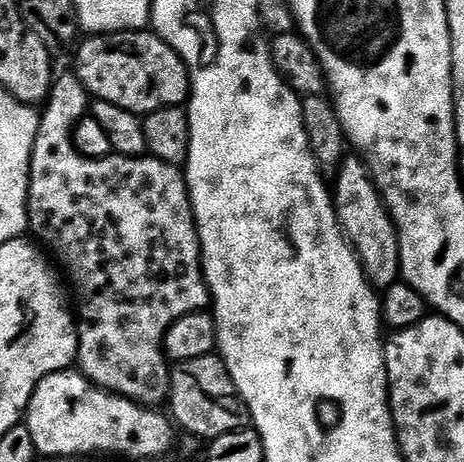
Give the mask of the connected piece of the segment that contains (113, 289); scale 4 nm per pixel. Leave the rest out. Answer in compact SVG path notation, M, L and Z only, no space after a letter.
M69 76L69 78L57 77L55 81L53 81L52 93L48 95L47 103L43 107L42 113L40 114L40 127L38 128L38 136L34 140L34 152L32 153L32 171L30 172L30 184L28 185L28 224L31 233L34 232L37 234L37 236L35 235L35 237L39 239L39 241L43 243L43 245L47 247L49 251L51 251L51 253L54 255L54 258L54 253L56 253L57 259L55 258L55 261L59 263L61 267L63 267L62 265L64 265L65 268L68 269L69 279L67 278L67 281L70 283L70 286L70 281L72 281L72 286L74 289L76 289L77 296L80 297L80 310L78 306L78 333L80 336L80 346L78 349L76 349L76 362L78 363L79 373L83 374L84 377L92 381L94 385L100 386L102 387L102 389L110 391L111 394L120 394L123 398L129 398L129 400L131 400L132 402L139 402L142 406L160 408L163 407L163 402L165 405L165 403L169 401L170 391L172 388L172 371L170 369L168 355L164 353L164 337L166 336L166 332L182 316L193 314L193 312L195 312L196 310L207 311L210 306L208 282L206 281L206 279L204 279L204 265L202 265L200 262L200 237L198 236L198 232L196 231L196 217L194 216L194 212L192 211L192 197L188 195L188 179L186 177L185 171L181 169L179 165L172 165L168 162L163 162L162 159L153 156L145 156L142 158L122 158L119 156L109 156L107 158L91 158L90 156L82 156L82 152L80 152L76 147L74 135L76 132L76 125L80 123L81 118L85 117L85 115L89 113L89 110L90 95L88 91L85 90L84 86L80 83L79 78L75 76Z

